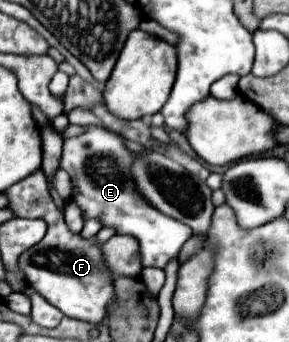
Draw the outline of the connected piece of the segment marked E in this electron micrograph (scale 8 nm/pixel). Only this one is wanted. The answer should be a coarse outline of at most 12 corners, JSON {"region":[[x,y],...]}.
{"region":[[88,125],[60,169],[84,221],[136,237],[142,267],[178,257],[192,229],[152,209],[118,133]]}

